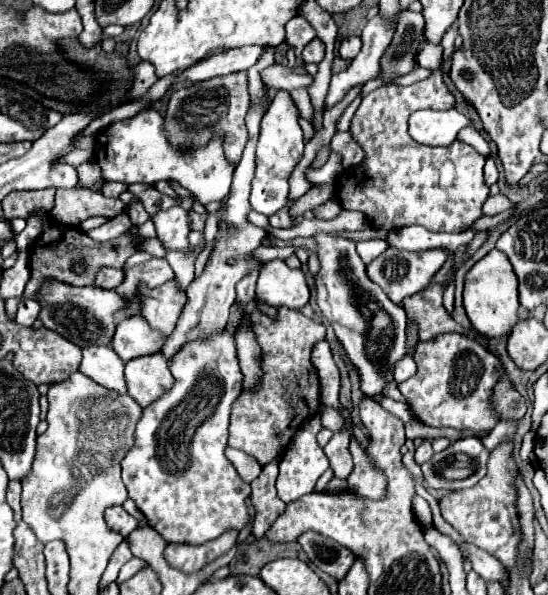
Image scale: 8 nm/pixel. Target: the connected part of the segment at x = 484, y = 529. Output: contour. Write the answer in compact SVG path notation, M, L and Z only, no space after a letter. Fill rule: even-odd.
M511 439L497 445L489 457L489 471L477 485L463 491L451 491L439 501L443 519L451 523L465 537L467 543L477 545L483 551L489 551L507 569L511 569L517 561L517 543L519 543L515 487L513 487L513 479L515 479L513 449L515 449L515 441Z

